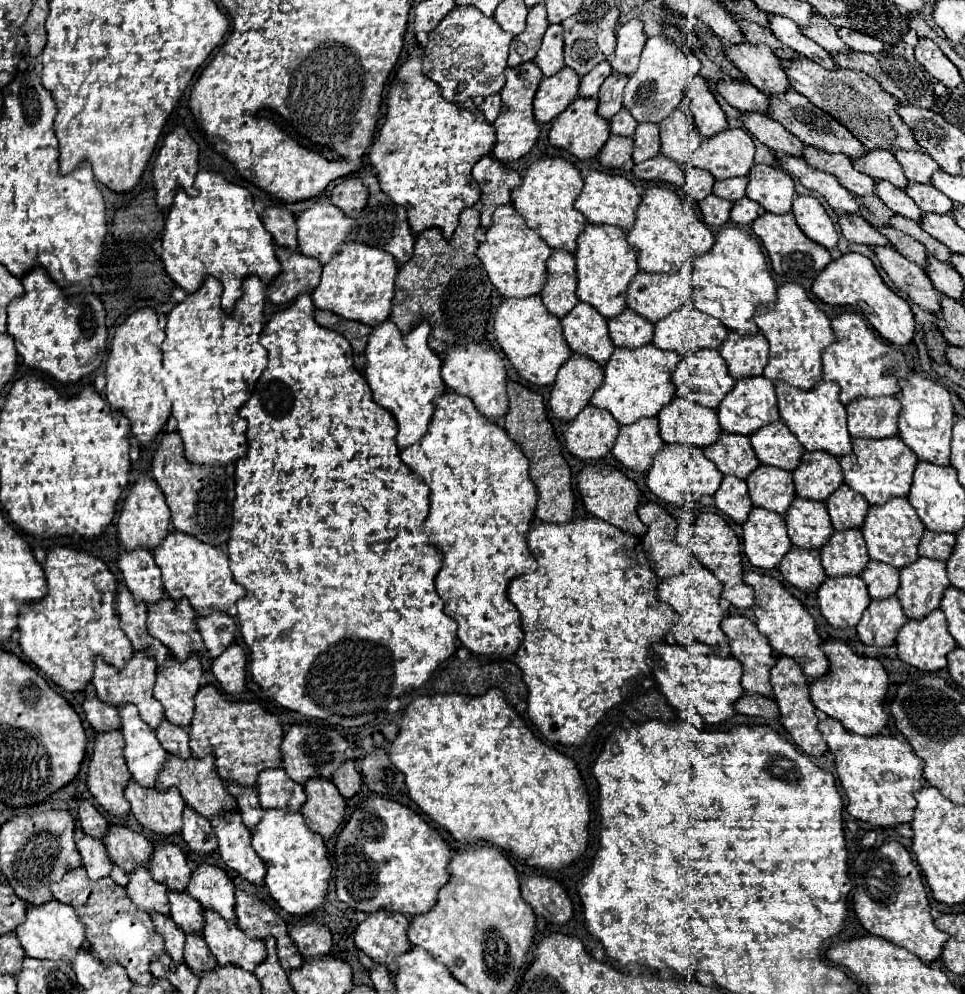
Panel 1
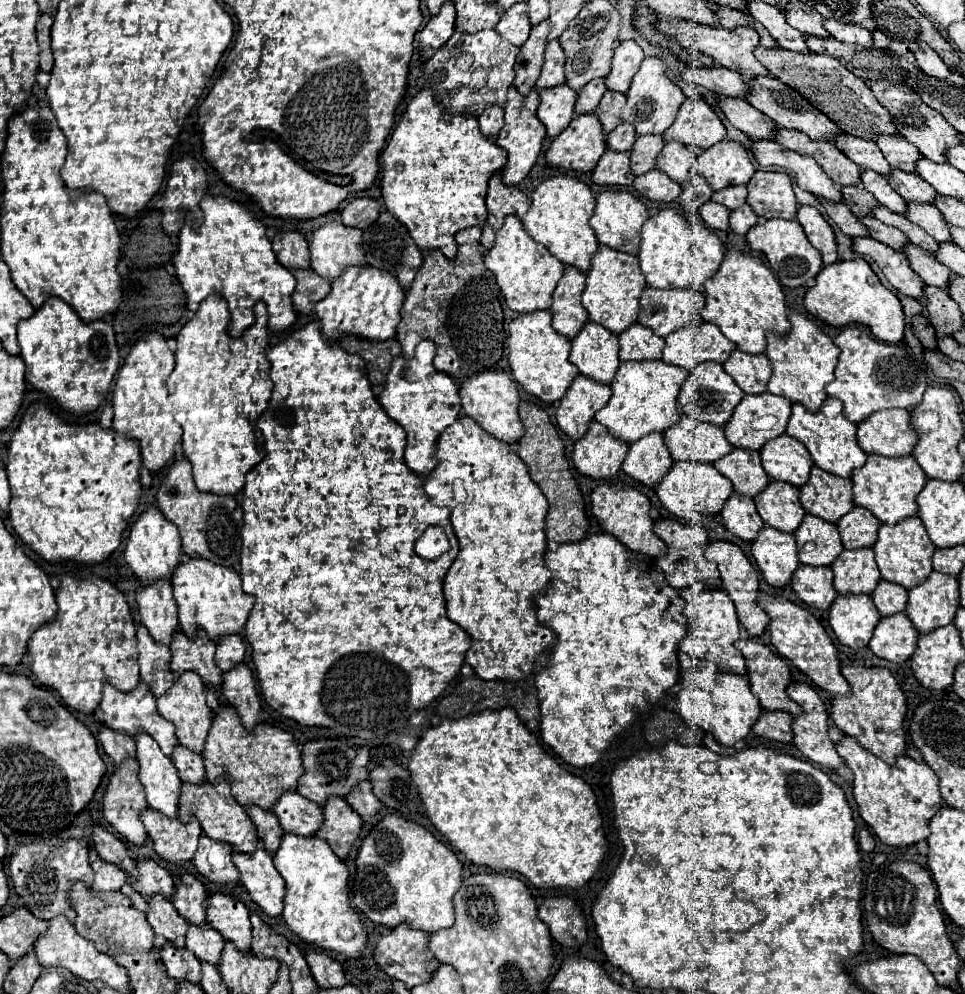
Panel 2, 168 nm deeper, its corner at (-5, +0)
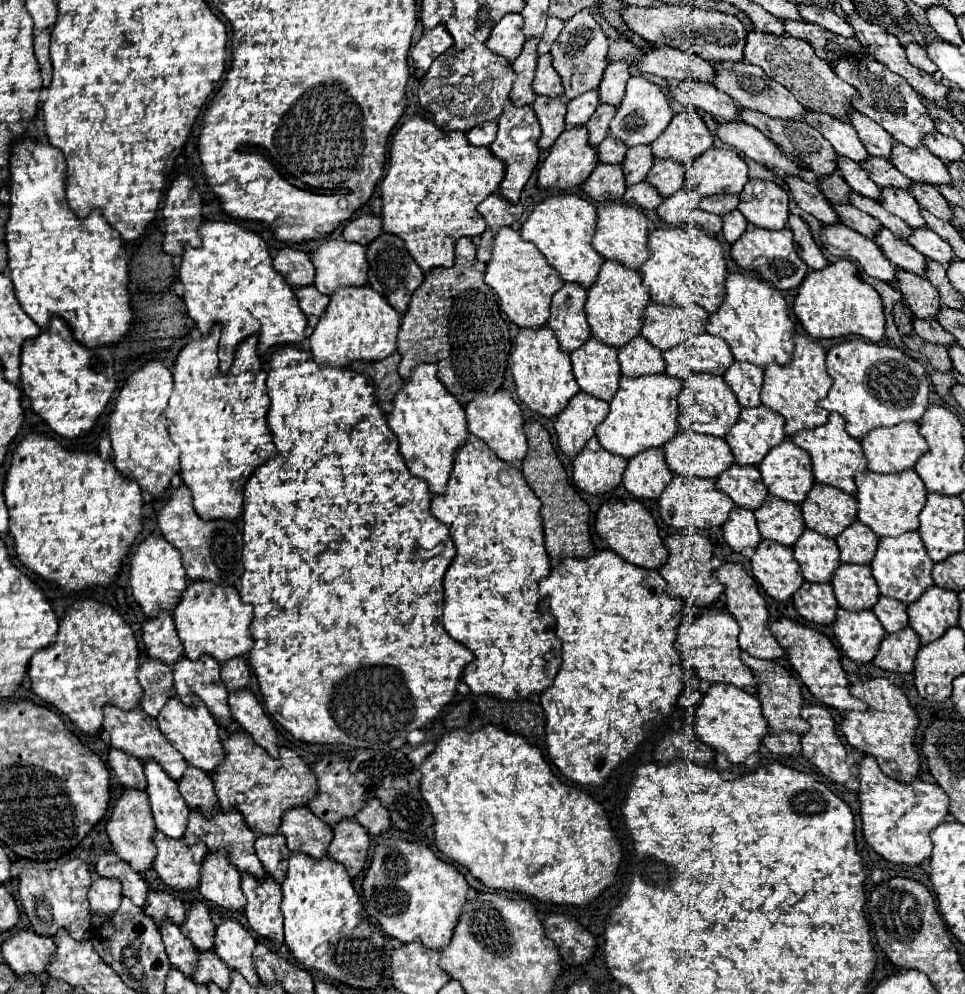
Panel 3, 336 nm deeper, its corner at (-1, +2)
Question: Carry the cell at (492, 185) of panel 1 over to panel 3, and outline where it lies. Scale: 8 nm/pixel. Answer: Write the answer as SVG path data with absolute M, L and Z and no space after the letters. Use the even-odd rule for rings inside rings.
M498 192L490 194L476 210L486 220L486 232L482 234L480 246L492 246L492 240L494 240L496 232L504 226L512 226L522 216L522 206L520 204L514 206L514 204L506 202Z

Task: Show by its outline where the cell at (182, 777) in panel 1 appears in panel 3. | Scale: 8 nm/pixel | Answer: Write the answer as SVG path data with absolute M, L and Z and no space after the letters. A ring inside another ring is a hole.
M218 808L212 818L206 818L206 816L200 814L198 810L192 810L192 812L190 812L190 818L188 818L186 836L196 836L196 840L204 842L210 852L220 852L220 850L224 850L224 852L230 856L230 862L238 868L238 872L248 872L248 874L252 874L254 878L266 878L266 876L268 876L266 870L264 870L264 866L260 864L256 852L254 852L256 834L246 826L242 814L236 812L236 810L224 812L224 810Z

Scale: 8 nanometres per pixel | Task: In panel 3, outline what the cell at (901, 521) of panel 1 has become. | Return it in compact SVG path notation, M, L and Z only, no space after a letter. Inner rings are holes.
M918 532L902 534L898 538L882 538L878 544L876 556L872 560L872 574L880 588L880 594L886 598L896 598L904 604L916 602L926 592L926 588L934 586L932 568L934 568L934 562L928 558Z

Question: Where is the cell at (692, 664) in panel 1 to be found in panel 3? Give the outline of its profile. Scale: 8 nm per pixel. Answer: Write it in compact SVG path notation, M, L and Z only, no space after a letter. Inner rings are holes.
M712 684L690 722L704 744L712 746L716 752L726 754L728 762L736 766L744 764L748 756L758 754L758 750L762 748L762 738L768 734L768 722L762 716L758 698L744 690L736 690L736 686L730 684Z

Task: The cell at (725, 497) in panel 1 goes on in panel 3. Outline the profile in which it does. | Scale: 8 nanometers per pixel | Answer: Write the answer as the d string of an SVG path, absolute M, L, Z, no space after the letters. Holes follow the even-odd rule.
M740 506L732 510L730 520L722 528L722 534L734 552L742 552L744 548L756 548L762 540L754 522L754 512L742 510Z

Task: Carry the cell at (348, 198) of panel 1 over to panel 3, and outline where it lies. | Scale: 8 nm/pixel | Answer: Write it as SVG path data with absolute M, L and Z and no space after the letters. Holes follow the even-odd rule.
M360 214L358 218L350 220L344 226L344 240L346 242L356 242L362 246L368 246L372 240L376 240L382 232L382 220L374 214Z

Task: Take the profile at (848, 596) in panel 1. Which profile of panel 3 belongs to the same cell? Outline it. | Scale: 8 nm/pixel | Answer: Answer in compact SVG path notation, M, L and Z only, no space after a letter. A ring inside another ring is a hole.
M840 608L838 618L834 622L834 636L840 648L844 650L844 654L852 662L866 664L874 660L876 650L882 638L886 636L886 632L872 610L854 614Z

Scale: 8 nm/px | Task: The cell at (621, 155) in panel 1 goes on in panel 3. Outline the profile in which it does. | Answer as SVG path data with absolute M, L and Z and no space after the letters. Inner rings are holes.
M598 164L590 178L584 182L582 190L592 198L592 200L620 200L626 192L626 182L624 182L624 172L620 164L614 166L606 166L606 164Z

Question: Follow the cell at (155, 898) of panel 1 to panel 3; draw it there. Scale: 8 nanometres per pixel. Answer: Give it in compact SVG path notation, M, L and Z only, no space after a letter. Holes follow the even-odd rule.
M164 920L164 924L160 926L160 934L166 944L166 954L170 958L170 964L176 970L180 970L184 976L192 978L198 964L198 952L194 950L192 942L170 920Z

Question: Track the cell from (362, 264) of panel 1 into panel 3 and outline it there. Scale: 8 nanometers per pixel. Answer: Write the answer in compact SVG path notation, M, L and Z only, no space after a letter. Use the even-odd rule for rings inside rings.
M370 286L342 288L330 298L326 314L310 336L310 352L318 366L350 366L356 360L378 362L396 352L396 336L402 316L392 310Z

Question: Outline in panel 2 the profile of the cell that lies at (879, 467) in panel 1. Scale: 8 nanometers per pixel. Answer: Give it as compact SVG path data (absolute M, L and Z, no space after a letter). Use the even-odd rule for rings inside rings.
M868 454L868 460L862 468L852 472L852 490L854 504L868 508L880 522L894 524L902 518L908 518L918 512L916 496L926 484L926 474L912 456L888 458L882 454Z

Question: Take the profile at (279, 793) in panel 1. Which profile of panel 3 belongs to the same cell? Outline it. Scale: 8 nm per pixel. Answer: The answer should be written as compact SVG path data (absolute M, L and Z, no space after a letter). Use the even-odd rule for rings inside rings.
M308 808L288 810L282 818L280 832L286 836L292 852L302 852L314 860L324 858L332 842L332 828L322 824L320 818L314 818Z

